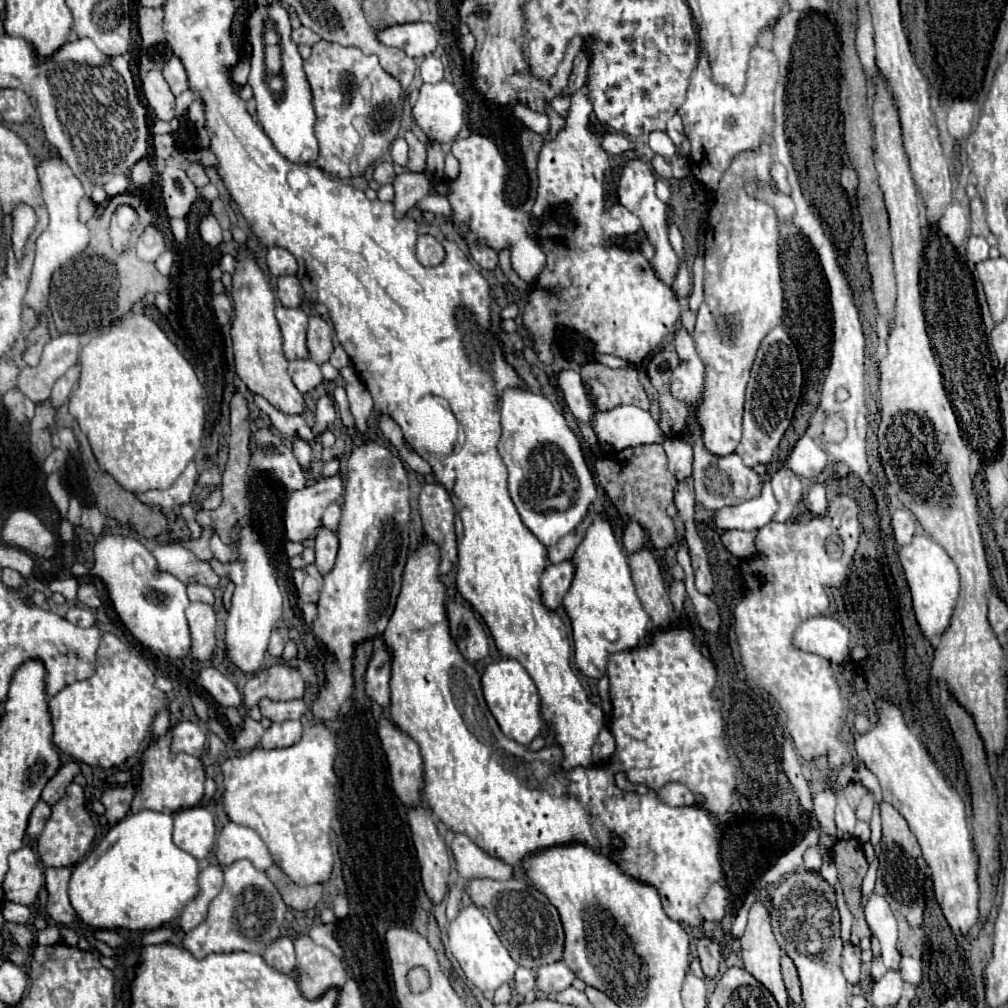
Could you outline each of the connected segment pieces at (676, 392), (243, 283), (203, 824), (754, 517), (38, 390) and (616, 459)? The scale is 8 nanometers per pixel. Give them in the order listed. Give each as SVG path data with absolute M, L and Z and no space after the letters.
M684 329L678 331L674 345L676 345L676 351L682 363L674 369L674 375L670 381L672 395L676 399L690 403L690 411L694 411L694 405L704 387L704 363L700 361L696 353L692 335L688 335Z
M240 249L236 259L236 271L232 275L232 301L234 301L234 321L232 321L232 343L236 373L246 383L252 393L266 397L280 413L304 415L306 403L302 393L296 389L288 375L288 361L282 353L282 335L278 321L274 317L274 293L258 265L258 259L248 251Z
M204 807L174 813L174 843L196 859L204 859L214 847L214 817Z
M766 483L760 497L744 501L734 507L722 507L722 509L714 511L712 521L718 529L724 529L724 531L728 531L728 529L752 531L752 529L760 529L766 523L770 523L776 509L778 509L778 503L772 495L770 483Z
M58 335L48 341L40 363L36 367L22 367L16 377L16 387L32 399L32 403L42 403L50 397L52 385L64 375L72 365L78 363L80 337L78 335Z
M640 445L612 453L610 457L596 461L596 471L600 485L616 505L622 519L640 523L654 549L678 547L678 533L666 511L674 501L674 487L678 481L666 467L666 453L662 445Z

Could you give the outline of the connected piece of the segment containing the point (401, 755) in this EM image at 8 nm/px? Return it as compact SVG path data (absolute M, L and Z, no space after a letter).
M386 715L378 721L378 735L390 765L396 795L408 807L418 805L422 791L422 757L418 743Z

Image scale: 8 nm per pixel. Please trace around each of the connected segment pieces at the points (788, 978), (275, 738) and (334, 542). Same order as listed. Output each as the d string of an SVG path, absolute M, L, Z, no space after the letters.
M782 955L782 975L784 975L784 983L786 983L786 989L788 989L788 995L790 995L792 1003L802 1005L798 973L796 973L796 967L794 967L794 963L792 963L792 959L788 955Z
M282 721L282 723L272 723L270 729L266 729L262 737L262 747L264 749L284 749L292 747L300 741L302 737L302 723L300 721Z
M320 527L316 541L314 541L314 551L316 551L316 567L322 575L326 575L336 559L336 551L338 551L338 537L332 529L328 527Z

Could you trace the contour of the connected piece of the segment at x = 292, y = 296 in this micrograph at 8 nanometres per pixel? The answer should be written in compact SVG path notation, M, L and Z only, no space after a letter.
M294 275L278 277L278 299L284 307L300 307L302 303L302 287Z

